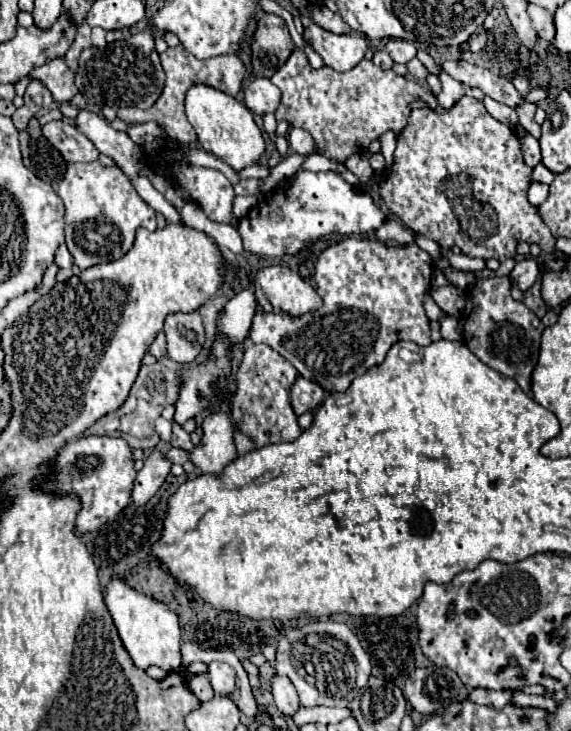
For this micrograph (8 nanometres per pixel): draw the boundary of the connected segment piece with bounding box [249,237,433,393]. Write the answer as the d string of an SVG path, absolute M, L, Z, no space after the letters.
M347 237L341 243L327 247L317 259L315 283L317 293L323 297L323 307L297 319L289 319L289 315L257 311L249 337L253 343L265 343L283 355L307 381L313 381L331 393L347 391L357 375L365 375L369 369L385 361L385 355L393 343L405 339L421 347L431 345L431 321L423 311L423 295L431 285L433 271L429 263L431 257L417 245L395 249L375 239Z

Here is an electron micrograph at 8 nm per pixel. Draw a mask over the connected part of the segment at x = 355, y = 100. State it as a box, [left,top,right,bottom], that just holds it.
[271,49,437,163]

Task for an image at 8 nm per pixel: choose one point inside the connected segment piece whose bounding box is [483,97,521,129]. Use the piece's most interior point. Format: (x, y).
(501, 112)

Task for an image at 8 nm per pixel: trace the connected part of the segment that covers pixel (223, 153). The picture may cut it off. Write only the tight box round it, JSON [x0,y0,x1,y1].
[185,83,265,171]

